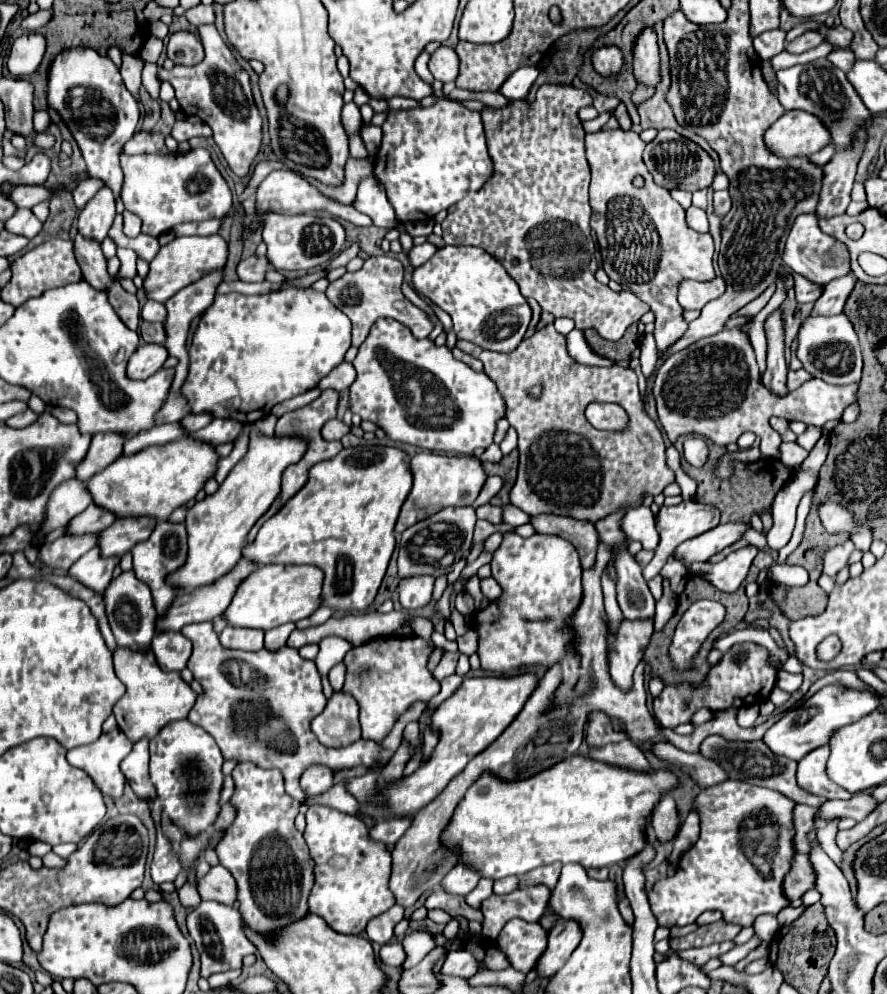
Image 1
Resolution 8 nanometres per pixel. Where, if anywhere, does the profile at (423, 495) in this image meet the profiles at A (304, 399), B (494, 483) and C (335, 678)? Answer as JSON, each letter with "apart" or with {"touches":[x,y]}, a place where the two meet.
{"A":"apart","B":{"touches":[480,491]},"C":"apart"}

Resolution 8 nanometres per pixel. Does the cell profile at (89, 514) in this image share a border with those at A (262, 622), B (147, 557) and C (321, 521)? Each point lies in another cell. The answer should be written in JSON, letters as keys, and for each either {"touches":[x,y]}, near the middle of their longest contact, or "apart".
{"A":"apart","B":"apart","C":"apart"}

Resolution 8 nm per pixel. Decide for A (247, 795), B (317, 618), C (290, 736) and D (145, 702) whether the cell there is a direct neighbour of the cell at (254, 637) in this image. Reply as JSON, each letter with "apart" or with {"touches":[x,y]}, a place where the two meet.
{"A":"apart","B":"apart","C":{"touches":[236,648]},"D":"apart"}

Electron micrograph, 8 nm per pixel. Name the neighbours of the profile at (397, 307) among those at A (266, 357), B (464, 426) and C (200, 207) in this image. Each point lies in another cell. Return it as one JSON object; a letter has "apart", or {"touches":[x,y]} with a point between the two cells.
{"A":{"touches":[342,312]},"B":{"touches":[398,322]},"C":"apart"}

